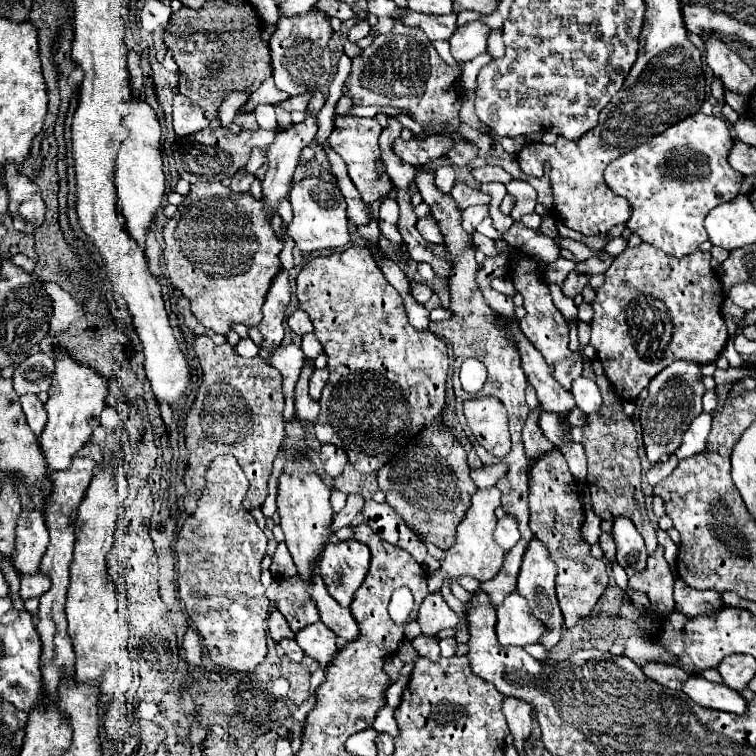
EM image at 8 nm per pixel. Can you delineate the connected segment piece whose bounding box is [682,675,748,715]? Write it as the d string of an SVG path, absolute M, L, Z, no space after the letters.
M690 675L686 685L682 687L682 691L694 703L698 703L702 707L728 711L728 713L736 713L736 715L744 715L748 711L748 705L746 705L748 701L738 691L732 691L730 687L726 687L722 683L706 681L700 675Z

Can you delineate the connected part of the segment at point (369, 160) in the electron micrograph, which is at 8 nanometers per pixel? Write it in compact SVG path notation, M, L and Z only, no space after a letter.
M336 117L334 121L334 131L330 133L328 137L328 143L336 149L336 153L344 159L346 167L348 167L348 173L350 173L350 179L354 181L364 205L368 208L369 222L365 225L358 227L358 234L368 240L371 243L375 243L379 239L379 226L378 221L372 215L371 205L374 201L378 201L380 197L388 195L392 191L392 185L390 185L390 179L386 177L386 173L378 175L376 169L374 169L374 161L378 159L380 155L380 147L378 147L378 137L380 137L380 123L376 119L360 119L360 117Z

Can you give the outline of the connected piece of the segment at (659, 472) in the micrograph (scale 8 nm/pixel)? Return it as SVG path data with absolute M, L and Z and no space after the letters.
M672 454L668 457L668 461L666 463L662 463L662 465L652 465L650 467L650 471L646 473L646 479L648 479L648 483L654 487L654 485L658 485L662 479L666 479L672 471L674 471L674 467L678 465L678 457L675 454Z

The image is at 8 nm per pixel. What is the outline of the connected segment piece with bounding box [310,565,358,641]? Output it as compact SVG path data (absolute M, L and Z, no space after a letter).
M318 565L314 569L314 585L310 585L310 597L316 601L318 611L320 611L320 621L326 623L340 639L344 641L354 641L358 637L358 623L350 609L338 605L326 591L326 585L320 579Z

